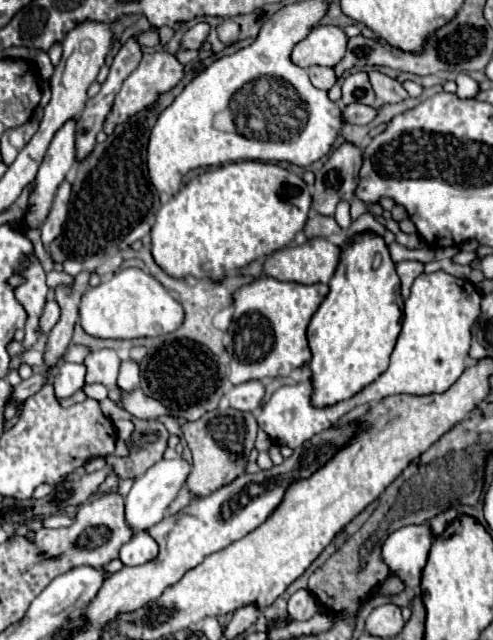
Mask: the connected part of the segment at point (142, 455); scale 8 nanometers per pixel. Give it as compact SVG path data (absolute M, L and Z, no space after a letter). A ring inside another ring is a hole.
M104 399L100 407L104 413L110 413L110 415L126 415L134 423L134 433L126 441L128 455L126 457L116 457L116 455L104 457L104 461L114 467L114 473L120 475L120 479L140 477L142 473L146 473L146 469L150 469L154 463L158 463L164 457L170 433L158 419L142 421L138 417L130 417L126 409L118 407L110 399Z

